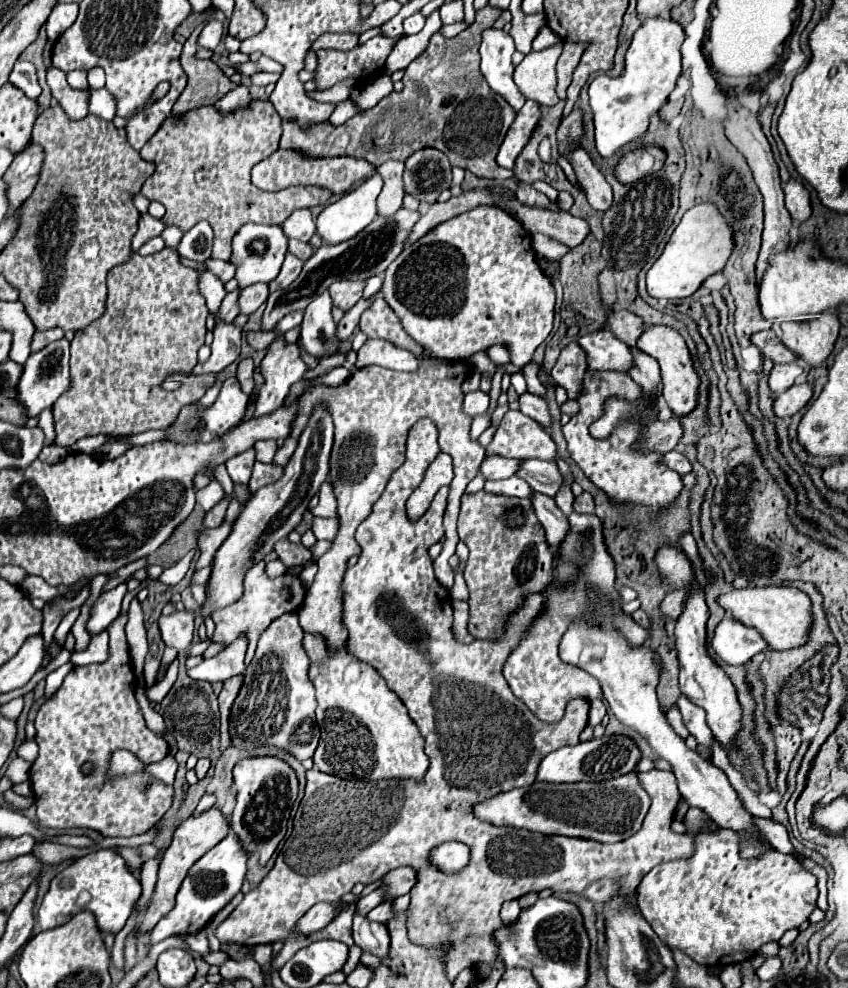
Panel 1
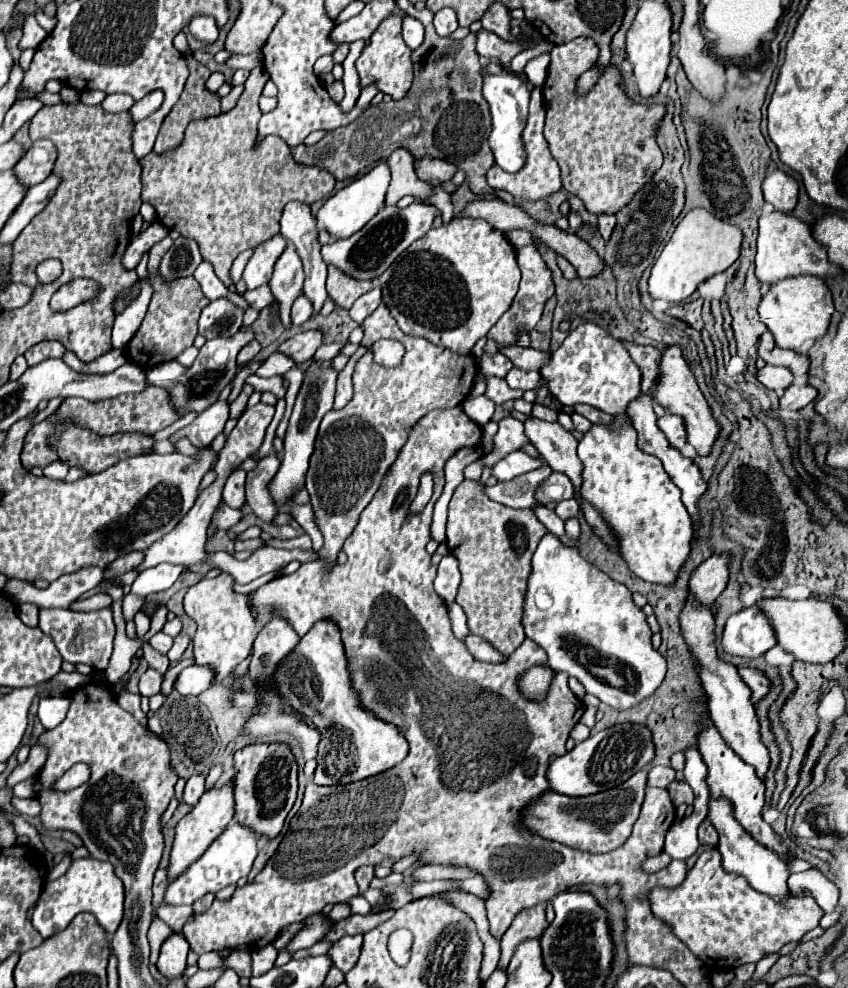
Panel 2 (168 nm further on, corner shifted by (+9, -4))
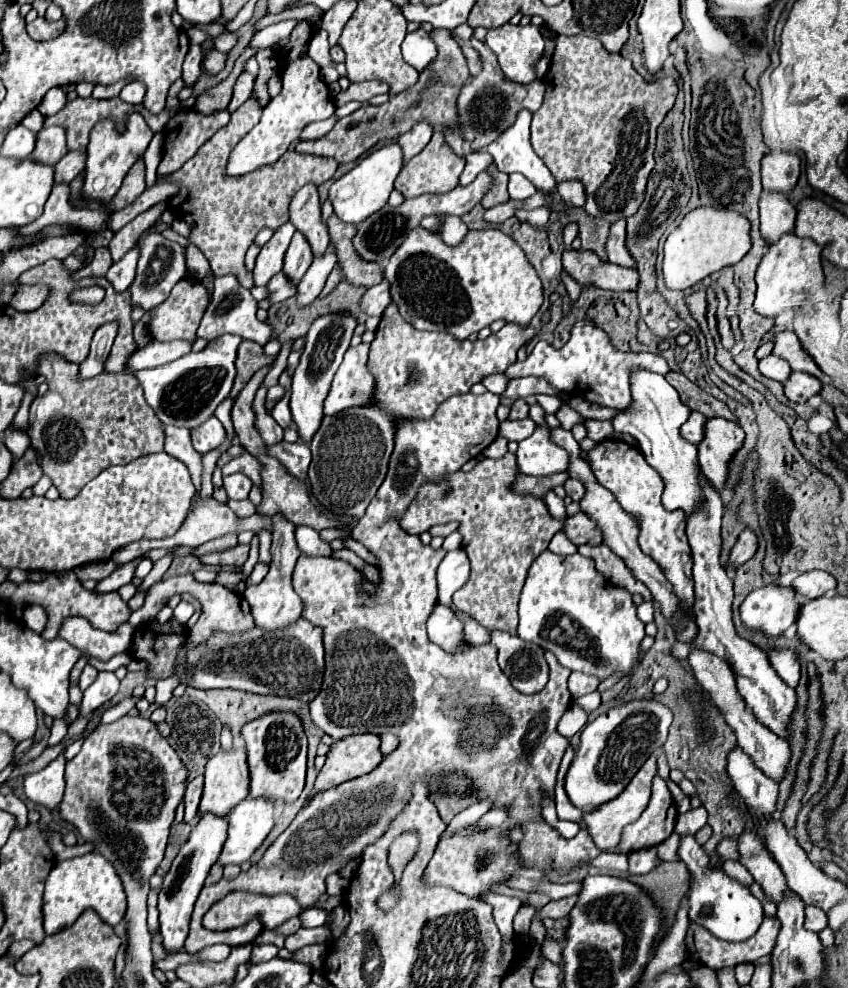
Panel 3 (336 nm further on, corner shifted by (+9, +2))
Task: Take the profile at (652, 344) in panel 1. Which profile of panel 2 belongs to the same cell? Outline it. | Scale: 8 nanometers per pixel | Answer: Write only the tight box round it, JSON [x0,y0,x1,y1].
[651,345,719,455]

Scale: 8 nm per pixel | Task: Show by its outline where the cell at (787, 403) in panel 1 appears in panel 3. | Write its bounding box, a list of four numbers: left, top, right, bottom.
[785,373,821,403]

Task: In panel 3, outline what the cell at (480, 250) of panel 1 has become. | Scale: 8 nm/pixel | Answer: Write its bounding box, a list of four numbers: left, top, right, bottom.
[385,227,543,341]

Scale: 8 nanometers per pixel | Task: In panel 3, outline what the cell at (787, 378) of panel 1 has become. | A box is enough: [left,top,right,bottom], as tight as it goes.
[759,355,791,383]

